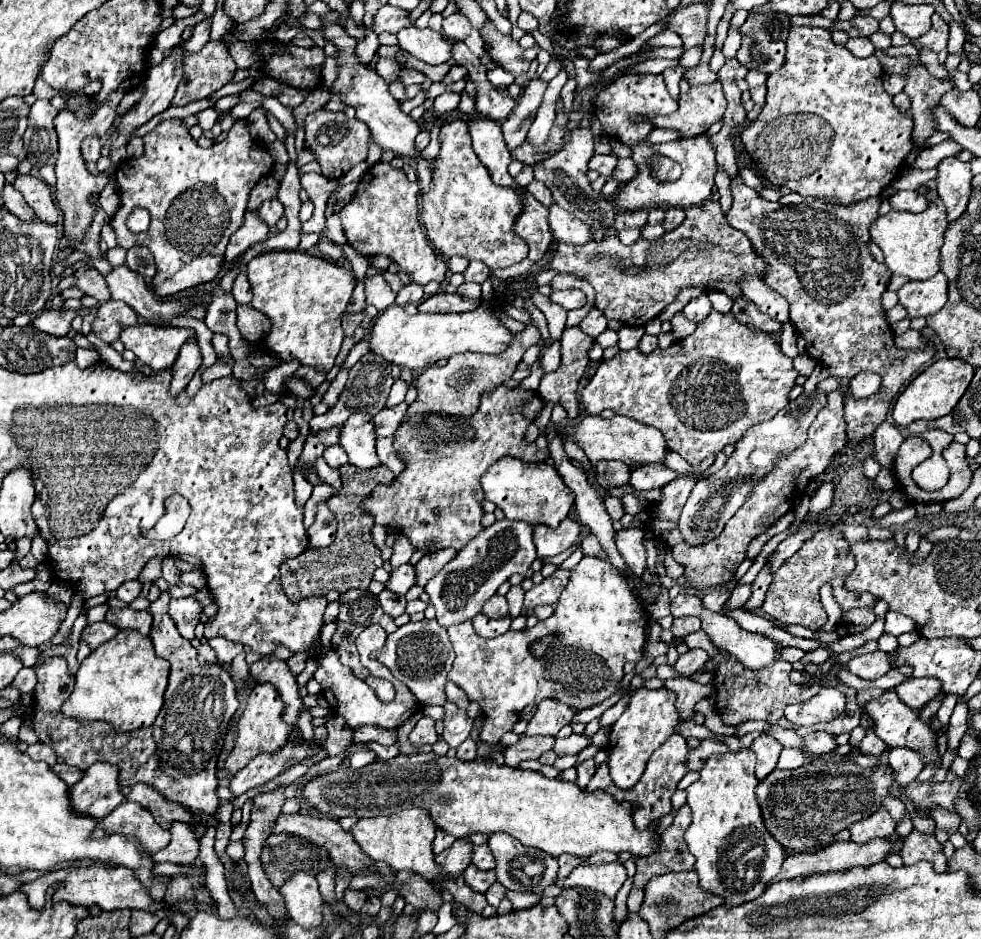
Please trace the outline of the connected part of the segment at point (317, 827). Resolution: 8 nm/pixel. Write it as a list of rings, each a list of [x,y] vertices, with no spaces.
[[[281,815],[273,833],[293,833],[327,849],[337,867],[347,867],[351,873],[369,865],[369,857],[357,847],[353,835],[343,831],[335,819],[319,819],[313,815]]]

